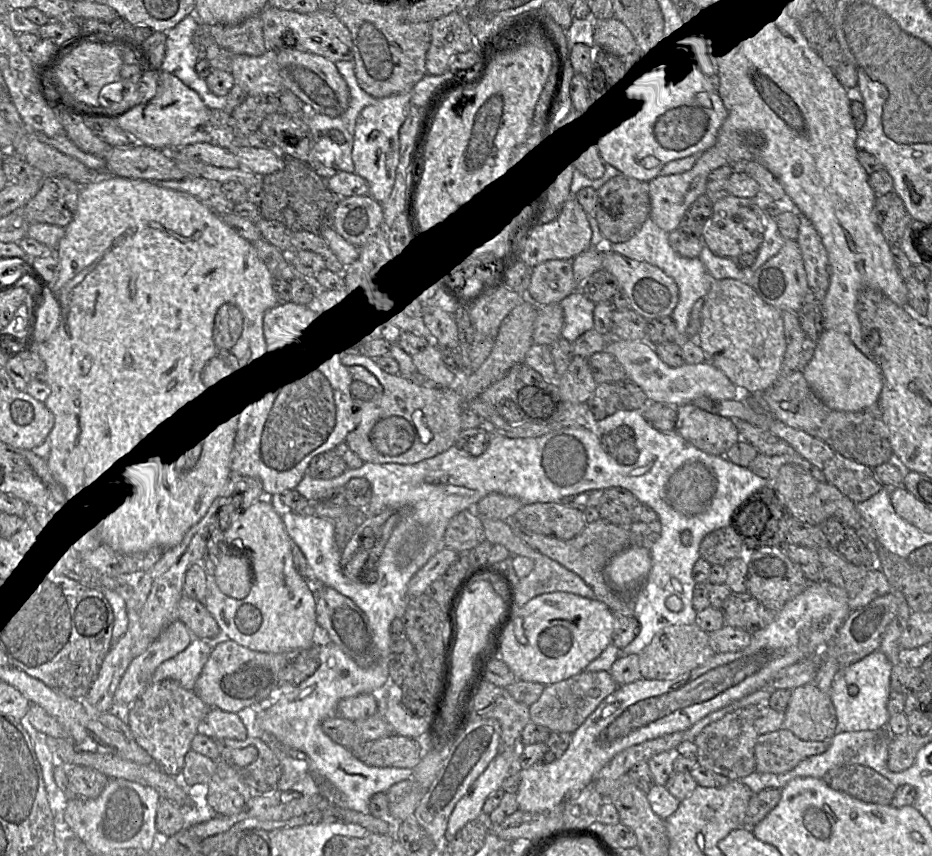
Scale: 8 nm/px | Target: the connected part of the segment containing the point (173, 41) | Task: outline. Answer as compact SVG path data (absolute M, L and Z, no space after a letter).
M191 14L166 33L165 56L161 70L173 74L196 91L209 109L225 110L227 108L226 96L213 94L206 80L199 77L195 71L195 65L202 57L202 50L194 43L194 35L198 26L197 17Z

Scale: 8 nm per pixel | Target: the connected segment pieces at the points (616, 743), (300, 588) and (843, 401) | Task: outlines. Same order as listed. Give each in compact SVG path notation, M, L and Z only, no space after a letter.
M822 580L819 582L812 582L808 584L806 589L802 593L800 593L799 595L794 597L792 600L787 602L783 606L782 609L776 612L774 614L773 620L771 621L769 625L757 631L749 632L751 633L751 641L750 641L750 644L744 649L737 652L715 653L704 665L672 680L646 680L646 679L641 678L632 683L618 686L617 689L612 694L607 696L599 704L599 706L595 709L595 711L587 717L587 719L583 722L583 724L575 732L572 733L571 742L567 750L564 752L564 754L560 758L557 758L556 760L554 760L552 763L549 763L549 764L543 764L540 761L530 768L519 770L520 785L516 793L519 809L522 811L528 811L528 812L561 811L563 808L563 805L566 802L575 799L588 784L593 782L596 774L615 755L617 755L624 749L643 743L648 740L653 740L653 739L674 733L674 732L684 732L690 727L692 727L694 724L696 724L698 721L703 719L708 714L714 711L717 711L731 704L732 702L735 702L749 694L752 694L762 689L782 669L789 667L797 662L800 662L806 658L811 658L813 655L817 654L819 651L821 651L823 647L828 645L833 640L839 628L841 627L843 622L846 620L850 612L851 611L848 605L848 594L844 589L831 584L827 580Z
M278 496L261 498L255 501L254 503L252 503L245 511L239 514L238 517L228 518L228 520L229 520L229 526L227 530L223 533L224 537L223 537L223 540L221 540L223 550L225 550L230 556L232 553L237 554L237 555L239 555L238 553L241 553L242 555L244 555L245 557L244 559L250 565L252 570L254 567L254 570L253 570L253 573L251 573L252 585L246 597L241 598L241 599L236 599L224 594L218 587L215 581L215 576L214 576L215 568L219 563L219 552L217 554L217 557L215 557L215 560L213 560L208 555L208 542L209 542L209 539L208 539L206 553L199 562L200 566L202 567L206 575L207 593L205 596L204 605L217 621L221 630L222 637L234 640L238 644L246 648L249 648L251 650L266 652L266 653L284 653L284 652L292 651L294 649L304 650L311 647L313 645L314 632L315 632L316 627L318 626L316 622L316 588L314 588L314 585L312 585L310 581L302 577L297 572L294 566L292 552L291 552L292 540L290 536L287 534L287 531L285 529L284 523L282 520L282 509L278 507Z
M823 330L815 342L814 354L802 373L816 396L829 408L838 411L857 412L879 401L883 387L883 375L873 358L867 358L852 343L849 336L837 330Z

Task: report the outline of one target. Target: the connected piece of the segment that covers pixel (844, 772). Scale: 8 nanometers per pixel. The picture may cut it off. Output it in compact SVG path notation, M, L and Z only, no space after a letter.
M862 765L836 767L822 779L830 788L872 804L890 805L897 790L887 778Z

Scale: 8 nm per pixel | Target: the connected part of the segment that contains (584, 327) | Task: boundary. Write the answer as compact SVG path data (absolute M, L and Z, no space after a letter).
M575 290L559 302L564 314L564 325L560 337L570 343L594 328L593 310L595 303Z

